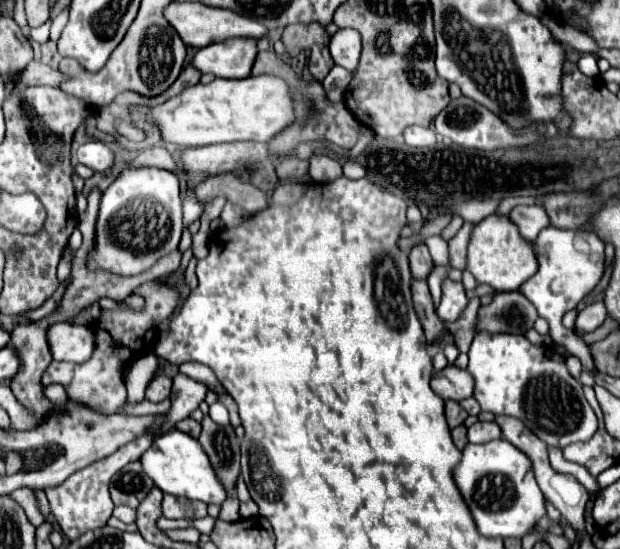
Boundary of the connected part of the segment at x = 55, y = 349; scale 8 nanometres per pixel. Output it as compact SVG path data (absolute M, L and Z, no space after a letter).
M57 322L47 328L47 342L53 360L85 362L95 348L95 336L89 326Z

